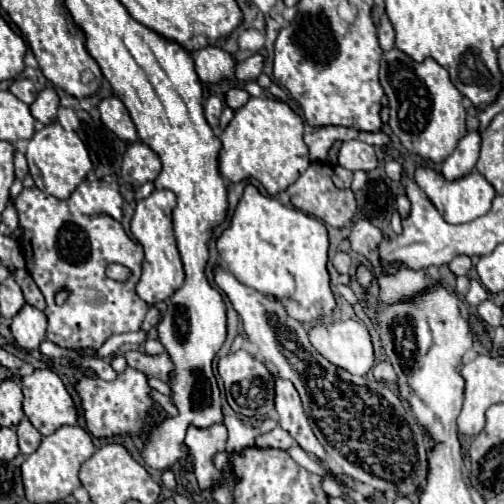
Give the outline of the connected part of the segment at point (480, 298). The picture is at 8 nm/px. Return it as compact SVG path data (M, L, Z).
M470 278L470 290L468 290L468 294L465 295L465 301L470 304L470 306L478 306L478 304L484 302L486 298L488 298L486 288L484 288L476 278Z

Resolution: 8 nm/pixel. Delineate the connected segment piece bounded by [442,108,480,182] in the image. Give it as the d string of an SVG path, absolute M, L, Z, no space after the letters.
M470 108L468 110L468 132L466 136L460 140L460 146L454 150L454 154L450 158L444 160L442 164L442 178L444 180L458 180L466 174L470 174L476 166L478 160L478 152L480 152L480 134L478 130L478 118L476 118L476 110Z

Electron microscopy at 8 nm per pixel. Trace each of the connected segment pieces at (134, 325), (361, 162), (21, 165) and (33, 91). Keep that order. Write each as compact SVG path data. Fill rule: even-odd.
M84 180L66 202L52 198L36 186L24 188L24 194L28 196L16 198L16 210L26 242L26 270L48 304L44 310L48 316L48 340L68 350L100 348L112 334L140 330L150 308L134 290L140 280L144 254L142 246L120 222L120 204L124 200L118 192L118 184L108 180ZM112 262L128 266L132 278L124 284L110 280L106 266ZM60 290L66 290L68 298L62 306L56 306L54 296Z
M362 140L344 142L338 152L338 164L356 172L356 170L374 170L376 168L376 152L370 144Z
M16 150L14 152L14 168L16 168L16 178L24 178L26 176L26 172L28 172L28 164L26 164L26 158L24 158L24 154L20 152L20 150Z
M18 78L18 80L14 80L12 86L10 86L10 92L12 92L16 98L20 98L22 102L26 102L26 104L32 104L32 102L36 100L36 96L38 96L36 84L34 84L32 80L28 80L28 78Z

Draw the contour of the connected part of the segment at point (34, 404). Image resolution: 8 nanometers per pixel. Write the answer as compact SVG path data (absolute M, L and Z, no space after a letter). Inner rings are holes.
M36 370L22 378L24 414L42 436L54 434L60 426L78 422L78 410L66 386L52 370Z

